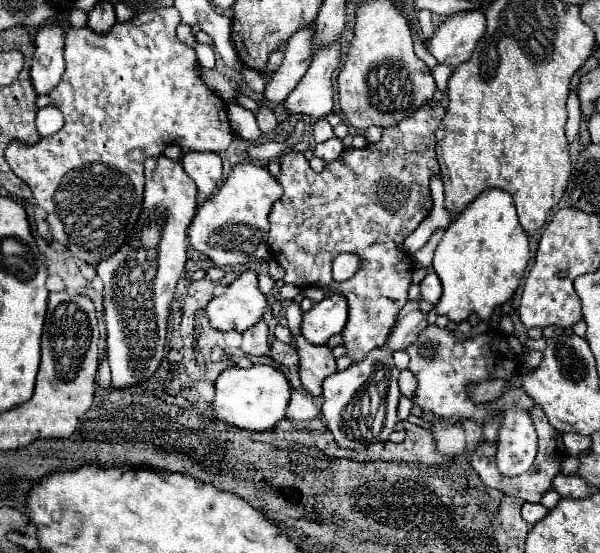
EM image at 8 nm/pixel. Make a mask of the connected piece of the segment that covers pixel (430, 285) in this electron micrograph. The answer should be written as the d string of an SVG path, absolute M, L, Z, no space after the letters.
M428 272L426 278L420 282L420 296L422 296L422 300L438 304L440 296L442 296L442 284L434 272Z

